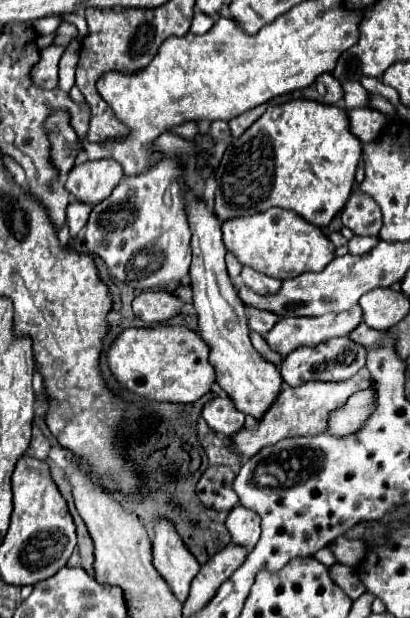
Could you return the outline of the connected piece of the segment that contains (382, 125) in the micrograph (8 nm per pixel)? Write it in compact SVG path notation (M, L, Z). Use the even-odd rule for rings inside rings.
M348 110L350 130L362 142L374 142L386 130L386 116L376 110Z

